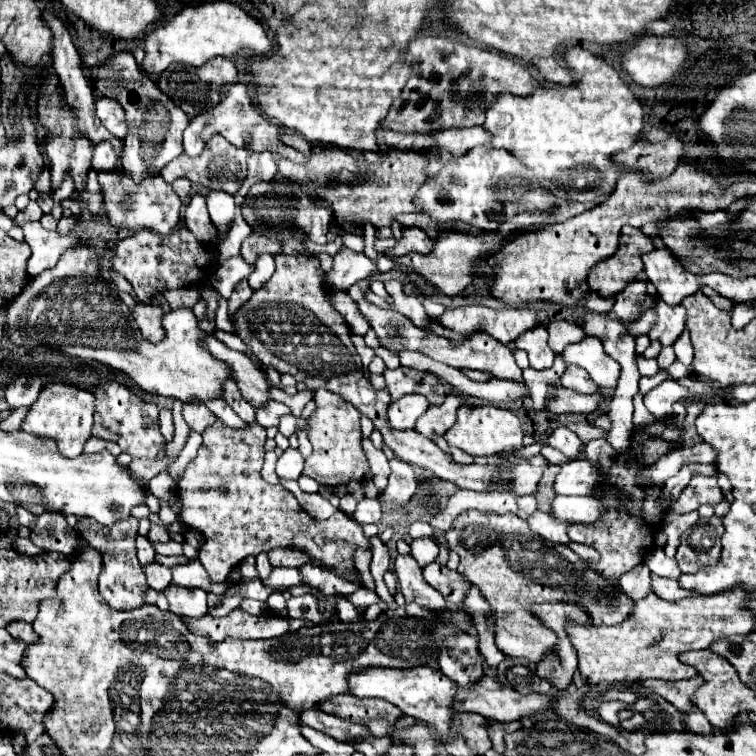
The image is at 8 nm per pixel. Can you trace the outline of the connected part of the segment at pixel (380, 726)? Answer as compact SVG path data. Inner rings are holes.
M352 694L332 696L330 700L324 700L318 708L326 714L334 714L344 720L364 724L370 728L374 736L388 736L390 728L402 716L402 712L386 700L358 698Z

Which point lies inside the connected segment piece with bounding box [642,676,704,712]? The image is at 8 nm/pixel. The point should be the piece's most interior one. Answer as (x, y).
(679, 693)

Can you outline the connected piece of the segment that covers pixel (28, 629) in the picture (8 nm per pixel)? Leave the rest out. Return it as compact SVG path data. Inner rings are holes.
M14 622L14 624L10 624L6 630L8 630L14 638L20 638L20 640L26 642L26 644L36 644L36 642L38 642L38 634L36 634L34 628L32 628L30 624L26 624L26 622Z

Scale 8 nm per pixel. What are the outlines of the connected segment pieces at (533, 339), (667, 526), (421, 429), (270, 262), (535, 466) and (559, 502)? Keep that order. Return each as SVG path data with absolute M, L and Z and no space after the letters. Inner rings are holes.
M536 326L530 332L520 334L514 340L514 346L520 350L526 350L530 356L530 366L536 370L546 370L552 366L554 352L548 346L548 332L544 326Z
M672 510L666 512L666 516L664 516L664 532L666 532L666 536L668 536L668 544L666 544L666 548L664 548L666 556L674 556L676 548L678 548L678 544L680 544L682 532L686 532L686 528L694 526L694 524L698 522L698 518L700 518L700 516L698 516L696 510L694 510L694 512L688 512L688 514L676 514L676 512L672 512Z
M448 396L442 406L430 406L414 430L426 438L444 436L446 430L456 422L456 410L460 404L462 400L458 396Z
M262 254L256 264L254 264L254 272L250 274L248 282L254 290L258 290L262 284L266 284L266 280L270 280L270 276L274 274L274 258L270 254Z
M534 456L532 460L514 460L512 462L512 488L514 494L534 494L538 488L538 482L548 466L548 460L544 456Z
M556 496L552 502L552 516L558 520L594 524L602 514L602 502L594 496Z

